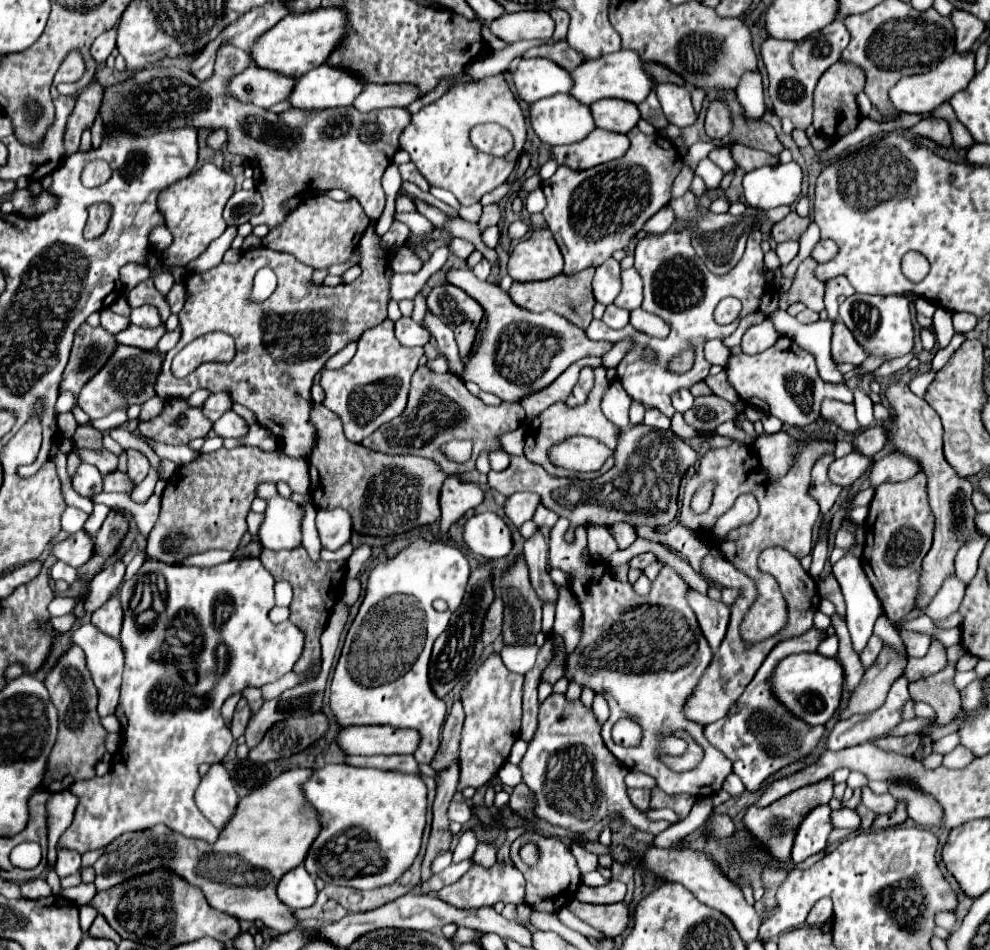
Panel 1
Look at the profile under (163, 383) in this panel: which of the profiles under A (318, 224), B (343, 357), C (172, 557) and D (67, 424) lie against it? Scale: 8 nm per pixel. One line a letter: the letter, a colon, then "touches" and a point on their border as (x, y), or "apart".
A: touches (275, 249)
B: touches (338, 351)
C: touches (291, 455)
D: apart

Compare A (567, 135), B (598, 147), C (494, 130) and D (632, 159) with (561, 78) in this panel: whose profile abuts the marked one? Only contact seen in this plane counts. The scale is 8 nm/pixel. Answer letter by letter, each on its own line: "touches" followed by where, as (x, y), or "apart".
A: touches (550, 96)
B: apart
C: apart
D: apart

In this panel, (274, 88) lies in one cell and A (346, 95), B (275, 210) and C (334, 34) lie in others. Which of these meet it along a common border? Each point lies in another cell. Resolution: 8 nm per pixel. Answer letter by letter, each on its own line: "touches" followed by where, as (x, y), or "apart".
A: touches (292, 88)
B: touches (236, 97)
C: touches (274, 71)

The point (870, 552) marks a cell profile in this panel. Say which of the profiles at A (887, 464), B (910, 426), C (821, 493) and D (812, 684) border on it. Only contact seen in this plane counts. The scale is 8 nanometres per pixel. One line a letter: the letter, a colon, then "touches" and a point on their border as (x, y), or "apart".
A: touches (898, 481)
B: touches (932, 538)
C: apart
D: apart

